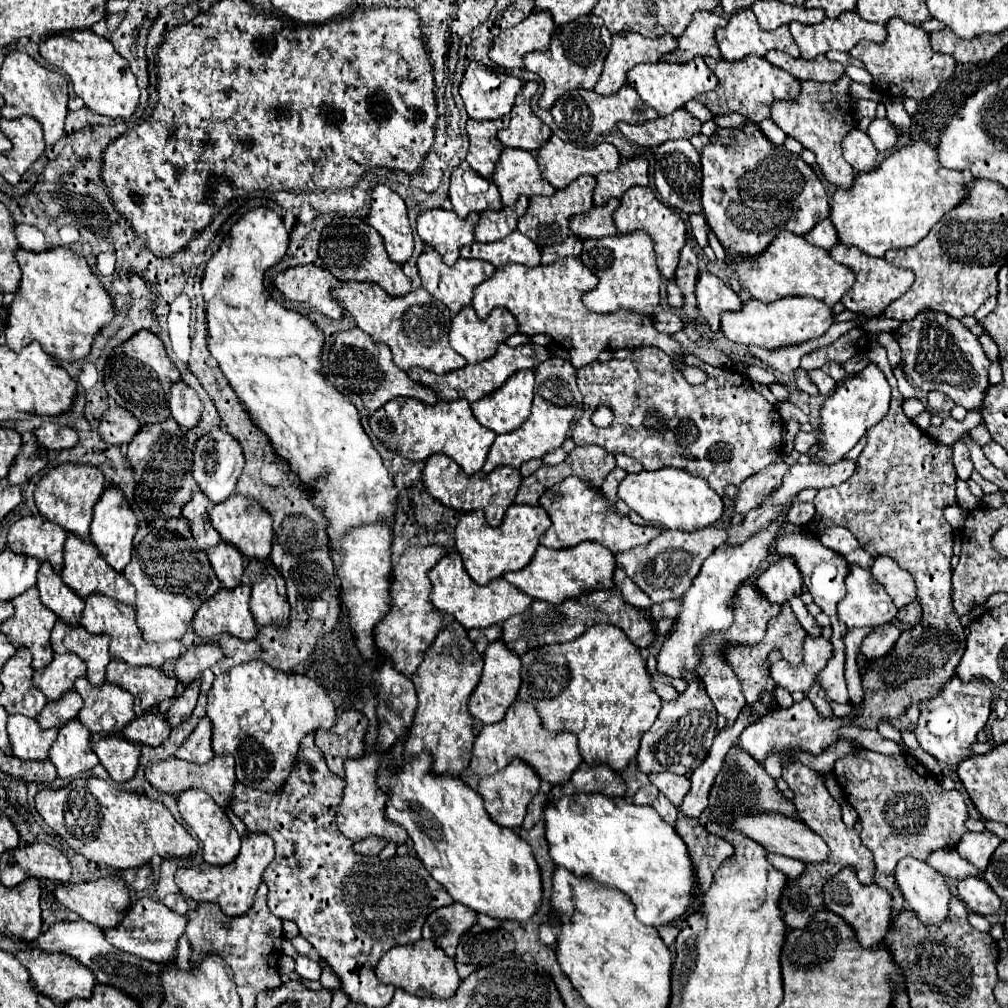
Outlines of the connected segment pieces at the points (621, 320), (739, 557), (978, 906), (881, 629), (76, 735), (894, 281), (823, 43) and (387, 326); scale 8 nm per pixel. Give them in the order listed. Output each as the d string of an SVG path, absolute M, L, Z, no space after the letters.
M561 258L547 266L523 266L523 264L505 264L497 268L493 278L481 282L479 288L475 288L475 296L471 306L477 310L475 314L479 318L485 318L493 308L507 308L519 326L519 332L525 336L535 334L547 334L557 344L569 350L571 364L575 368L583 368L597 360L601 352L615 352L621 348L639 348L643 346L657 346L663 352L667 352L671 358L675 354L685 356L693 354L704 362L715 367L730 367L732 361L722 352L715 349L702 348L693 342L691 350L683 350L679 342L675 342L671 336L661 334L653 328L651 316L631 314L627 310L619 310L615 314L597 314L583 306L581 296L597 286L595 274L579 260L579 258Z
M779 516L767 530L761 530L759 534L751 536L741 546L719 546L701 566L699 576L693 580L691 588L683 594L683 610L679 616L679 622L675 624L673 634L663 642L663 648L657 656L657 670L681 678L683 670L695 670L699 664L697 644L701 642L703 634L709 634L713 630L727 630L727 626L733 624L733 608L731 600L737 594L737 588L759 568L759 562L769 554L771 542L775 542L781 524L785 522L785 516Z
M975 876L965 878L959 882L957 890L959 890L959 898L965 902L969 912L981 916L995 916L1001 908L999 896L995 896L995 892L987 886L983 878L975 878Z
M893 622L883 624L883 626L875 626L875 630L859 646L859 652L865 656L865 660L885 658L889 654L891 646L895 646L899 634L901 634L901 630Z
M79 720L67 722L67 726L59 730L59 736L49 750L49 760L57 768L57 778L81 776L99 764L89 746L89 730L85 730Z
M837 244L831 252L831 258L835 262L841 262L849 268L853 268L857 280L853 284L853 288L843 296L843 304L847 310L851 312L861 312L865 316L881 316L883 310L897 298L901 298L913 284L913 272L911 270L905 270L905 268L899 268L899 266L893 266L889 264L885 258L871 258L867 254L863 254L857 246L843 246L843 244Z
M843 12L839 18L825 18L821 24L815 26L803 26L799 22L791 22L789 24L791 34L801 50L801 58L805 60L813 60L819 54L827 54L829 50L839 50L839 52L849 52L857 42L861 40L871 40L871 42L885 42L887 38L887 30L881 24L873 24L873 22L865 22L863 18L859 18L855 12Z
M345 282L339 290L333 290L333 294L335 300L339 300L343 308L353 316L355 324L365 334L369 334L373 342L385 344L391 350L393 362L401 370L407 372L409 368L419 366L435 374L447 374L467 364L467 360L449 346L451 312L447 310L447 306L443 306L443 302L431 298L427 290L419 288L409 292L407 296L393 298L379 290L379 286L375 284Z

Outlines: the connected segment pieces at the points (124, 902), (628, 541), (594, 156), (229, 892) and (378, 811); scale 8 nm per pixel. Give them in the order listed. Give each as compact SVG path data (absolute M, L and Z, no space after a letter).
M101 878L97 882L87 882L87 884L77 884L77 886L57 886L55 890L55 898L59 904L63 904L67 910L79 914L83 920L99 926L99 928L113 928L117 926L125 912L129 910L131 906L131 900L129 900L129 890L125 886L125 882L121 878Z
M569 476L563 482L547 488L541 494L539 504L547 510L551 522L553 522L551 528L539 540L547 548L569 548L569 546L577 546L579 542L585 542L585 540L595 540L595 542L611 548L615 554L619 554L619 552L635 548L639 544L647 544L663 532L661 526L633 524L629 520L629 516L619 514L613 506L609 506L609 502L603 498L603 494L599 490L595 490L593 486L589 486L587 482L583 482L575 476Z
M551 136L543 148L537 150L537 162L539 162L539 170L541 174L557 188L565 188L569 186L573 180L577 180L579 176L583 174L591 174L591 176L597 176L601 172L611 172L619 166L621 162L621 156L617 152L617 148L613 144L599 144L595 148L579 148L579 146L573 146L573 144L567 144L563 142L559 136Z
M249 834L243 838L241 852L239 856L227 864L227 866L211 866L211 864L201 864L197 868L179 868L175 874L175 884L179 886L181 894L189 896L195 902L215 902L223 914L229 918L245 914L251 904L253 896L261 884L261 874L273 860L273 840L267 834Z
M375 752L371 756L361 758L361 760L347 760L345 762L345 782L347 782L347 786L345 786L345 792L343 792L343 800L337 808L335 822L337 822L339 830L353 842L365 840L369 836L377 836L377 838L387 840L387 842L405 844L407 842L407 832L403 832L401 826L395 826L389 820L385 820L383 808L385 808L387 796L375 784L377 770L379 770L379 758L377 758Z

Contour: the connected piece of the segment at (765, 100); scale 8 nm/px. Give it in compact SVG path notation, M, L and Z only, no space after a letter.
M747 56L735 62L705 58L705 62L719 78L719 86L707 94L697 96L695 100L705 104L713 112L713 116L725 116L731 112L739 112L743 118L759 124L761 120L771 116L771 104L775 100L795 100L801 92L801 82L797 78L783 72L781 68L775 68L765 58L759 58L759 56Z

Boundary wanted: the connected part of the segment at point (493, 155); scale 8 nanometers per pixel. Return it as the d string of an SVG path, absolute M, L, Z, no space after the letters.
M503 116L499 120L489 120L489 122L467 120L467 134L469 134L467 162L483 178L491 178L495 162L501 156L503 144L499 142L497 132L499 128L507 126L507 122L509 116Z

